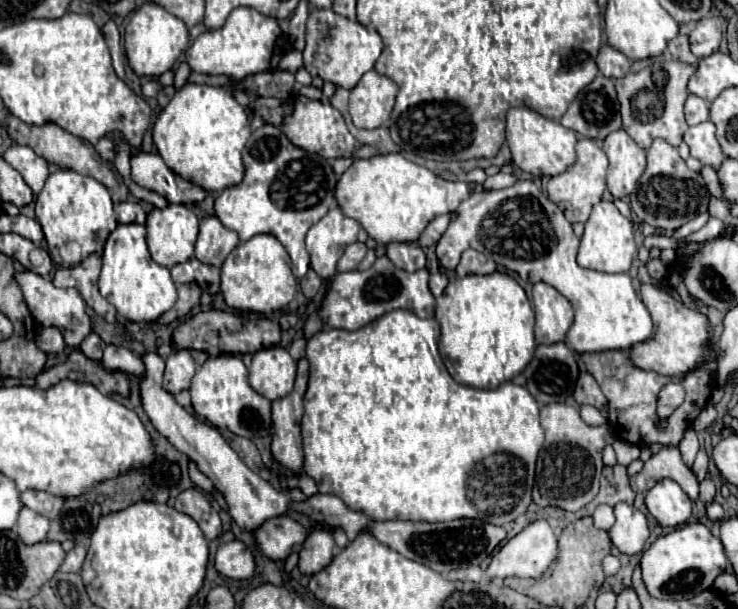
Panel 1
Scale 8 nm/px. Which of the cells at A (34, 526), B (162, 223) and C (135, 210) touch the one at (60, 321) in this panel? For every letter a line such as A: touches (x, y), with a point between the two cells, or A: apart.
A: apart
B: apart
C: apart

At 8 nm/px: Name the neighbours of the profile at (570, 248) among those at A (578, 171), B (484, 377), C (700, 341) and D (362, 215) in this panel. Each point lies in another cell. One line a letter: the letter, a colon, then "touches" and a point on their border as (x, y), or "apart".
A: touches (557, 206)
B: touches (518, 279)
C: touches (650, 318)
D: touches (462, 201)

